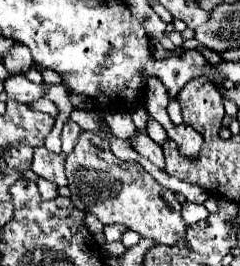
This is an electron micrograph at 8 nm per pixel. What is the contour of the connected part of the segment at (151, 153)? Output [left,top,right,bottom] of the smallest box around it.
[133,130,167,174]

